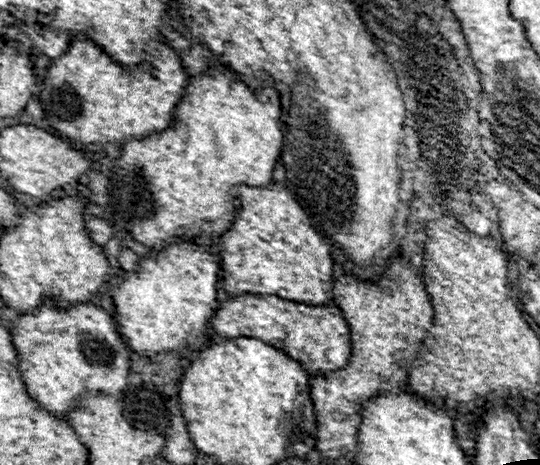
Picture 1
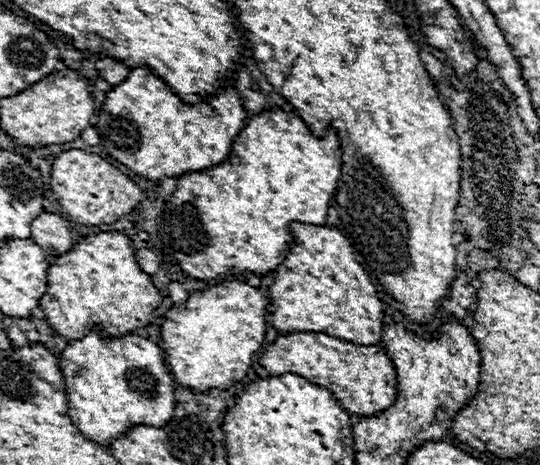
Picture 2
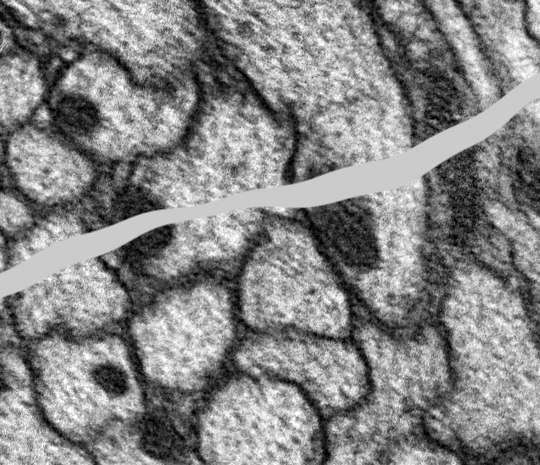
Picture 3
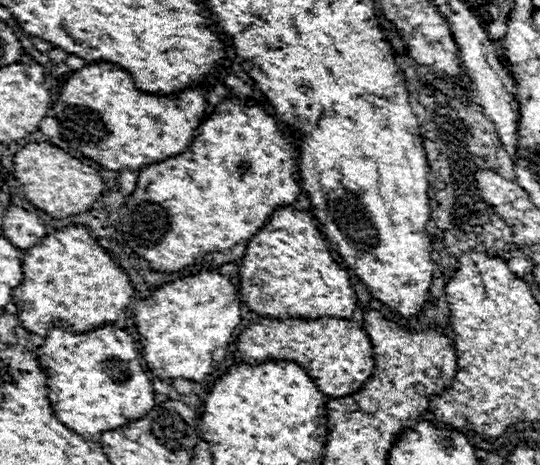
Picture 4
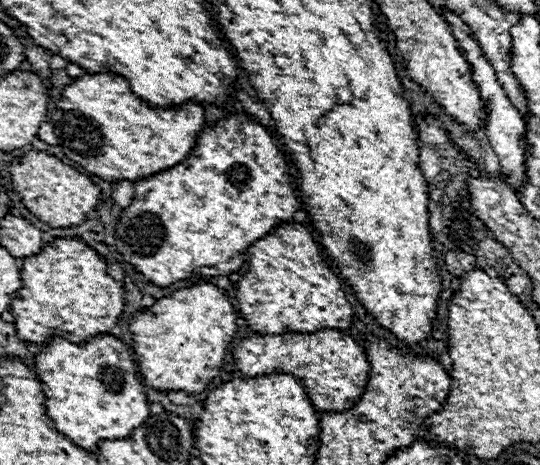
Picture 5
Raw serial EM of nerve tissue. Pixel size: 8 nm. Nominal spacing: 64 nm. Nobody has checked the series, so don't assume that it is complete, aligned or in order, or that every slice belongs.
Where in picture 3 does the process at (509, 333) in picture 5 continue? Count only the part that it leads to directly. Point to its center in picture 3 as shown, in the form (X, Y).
(503, 387)

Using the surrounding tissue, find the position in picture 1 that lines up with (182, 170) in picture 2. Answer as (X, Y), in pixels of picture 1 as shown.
(127, 141)

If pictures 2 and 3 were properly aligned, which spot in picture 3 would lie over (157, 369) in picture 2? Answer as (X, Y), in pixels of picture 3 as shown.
(123, 361)

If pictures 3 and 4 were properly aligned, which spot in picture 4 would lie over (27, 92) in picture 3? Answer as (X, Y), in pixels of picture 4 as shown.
(33, 99)

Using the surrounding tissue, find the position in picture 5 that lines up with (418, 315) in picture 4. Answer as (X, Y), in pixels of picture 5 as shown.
(412, 326)

